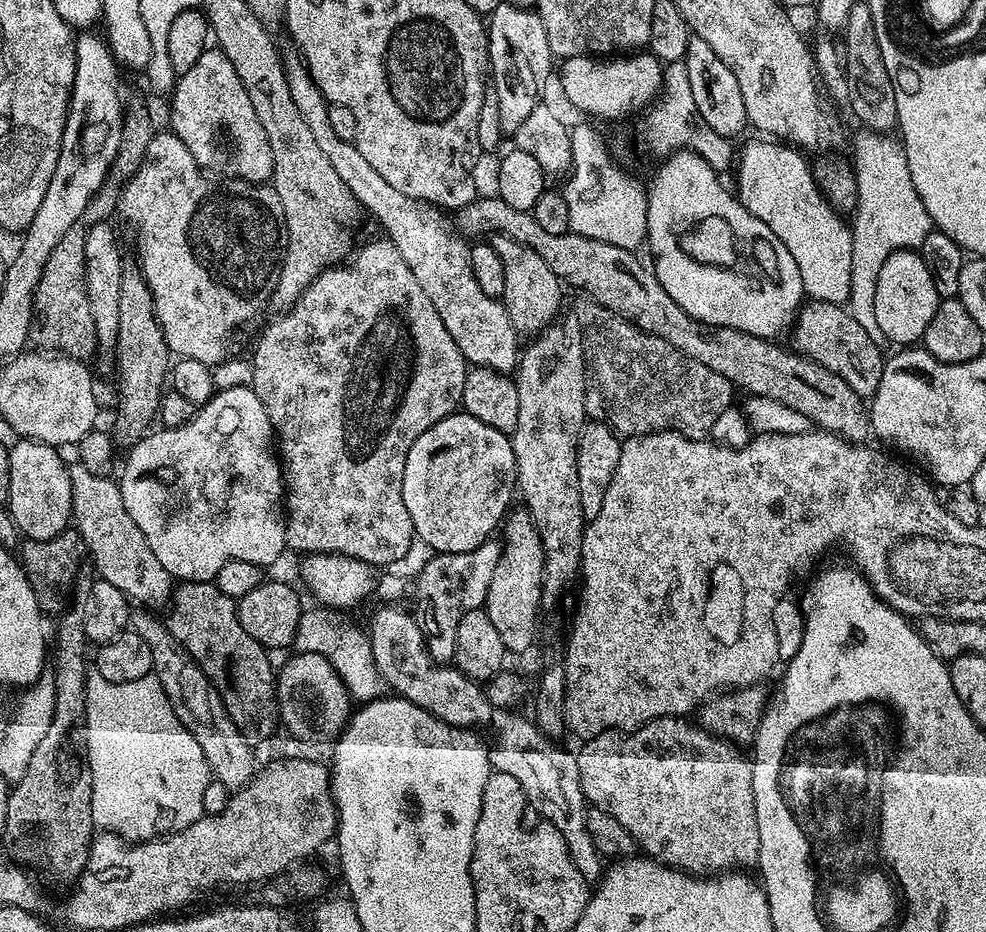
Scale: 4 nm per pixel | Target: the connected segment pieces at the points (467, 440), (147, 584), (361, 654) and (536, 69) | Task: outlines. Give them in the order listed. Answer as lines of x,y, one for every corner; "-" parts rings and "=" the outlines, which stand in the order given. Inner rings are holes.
463,410
442,418
414,446
410,446
410,454
406,454
406,470
402,474
402,498
406,502
406,510
410,510
412,531
420,536
433,549
433,553
469,552
480,544
485,544
493,535
492,531
501,527
512,504
512,492
517,491
516,459
511,439
505,433
494,430
494,426
486,426
486,422
478,422
478,418
469,416
=
79,462
68,464
68,473
72,483
72,514
75,531
79,532
83,547
92,555
95,575
118,586
128,595
129,601
164,600
167,601
174,591
174,578
154,558
146,534
138,530
134,518
126,514
126,502
122,502
119,483
115,479
90,474
86,466
=
315,606
301,611
298,630
294,641
297,653
314,652
324,656
336,668
337,674
344,679
349,697
356,702
381,699
389,691
389,686
382,678
378,666
374,662
372,642
367,631
364,632
356,624
347,620
345,613
327,606
=
502,2
487,17
486,27
490,84
498,94
500,130
504,134
514,134
518,126
526,122
530,110
541,103
540,87
554,72
554,57
546,42
546,26
542,26
542,18
536,11

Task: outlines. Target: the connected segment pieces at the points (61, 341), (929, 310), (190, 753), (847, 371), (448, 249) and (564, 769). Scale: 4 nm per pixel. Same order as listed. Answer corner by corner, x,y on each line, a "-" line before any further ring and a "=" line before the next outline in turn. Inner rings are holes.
144,108
127,109
122,120
122,135
120,150
116,154
116,162
104,185
94,194
92,201
86,206
82,218
62,234
58,246
46,261
46,270
42,270
42,282
38,282
36,291
36,306
34,309
34,324
38,329
38,336
49,344
49,349
57,353
71,356
73,360
81,362
91,361
92,354
98,350
96,331
94,330
94,314
90,314
90,298
86,286
86,236
88,229
96,224
105,223
108,215
115,210
116,204
122,200
122,182
131,180
132,175
141,160
144,159
146,146
154,135
152,116
=
897,251
886,258
878,273
874,311
875,321
879,323
889,345
912,346
923,341
926,326
930,326
930,318
934,318
934,310
938,310
940,302
930,270
926,270
926,262
922,262
919,251
=
95,674
89,675
85,687
86,712
84,733
88,739
88,761
92,771
92,823
105,833
129,842
143,842
181,832
205,815
204,795
208,792
210,773
202,746
178,722
162,682
155,674
134,682
115,684
=
812,300
797,311
794,317
795,328
794,348
800,355
807,356
809,360
826,366
826,370
838,374
838,378
842,378
842,382
846,382
846,386
853,388
861,398
871,398
878,390
878,384
882,382
885,353
858,326
847,307
=
299,55
283,57
284,72
288,76
290,98
294,98
294,106
298,106
298,114
306,118
306,126
310,126
310,134
314,134
314,142
318,142
322,154
330,158
330,166
338,173
338,178
346,182
346,186
356,201
368,211
385,228
387,239
402,254
406,266
418,278
418,286
426,290
426,298
438,310
438,318
442,318
442,326
450,330
450,338
458,346
465,361
478,368
493,368
496,372
515,373
518,363
518,333
510,322
508,312
497,297
488,296
472,273
472,258
467,243
455,231
448,232
444,225
445,216
441,209
425,204
423,200
415,200
402,190
394,190
366,158
357,150
355,143
338,138
330,126
329,103
320,93
308,72
308,65
=
531,719
516,720
509,728
500,732
500,741
490,752
492,767
497,772
505,772
518,778
518,782
524,791
525,801
543,818
547,823
554,825
558,834
568,847
570,858
574,866
585,878
599,877
602,872
600,863
601,857
595,848
592,847
592,839
586,830
586,801
584,791
578,778
578,762
576,752
567,752
559,748
559,743
553,742
536,727

